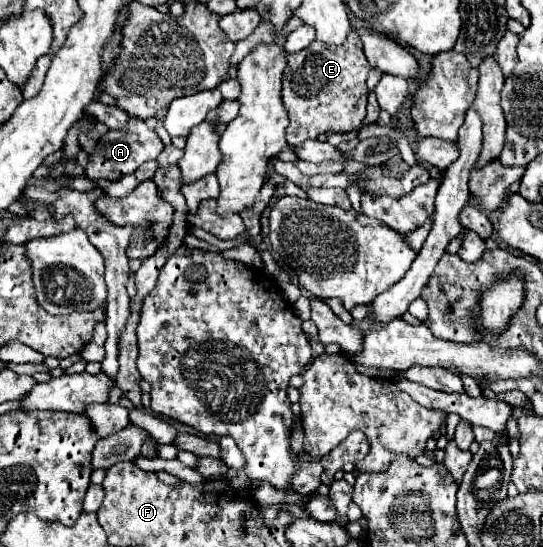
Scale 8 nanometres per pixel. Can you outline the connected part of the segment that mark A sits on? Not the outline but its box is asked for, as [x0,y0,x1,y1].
[86,119,164,181]

